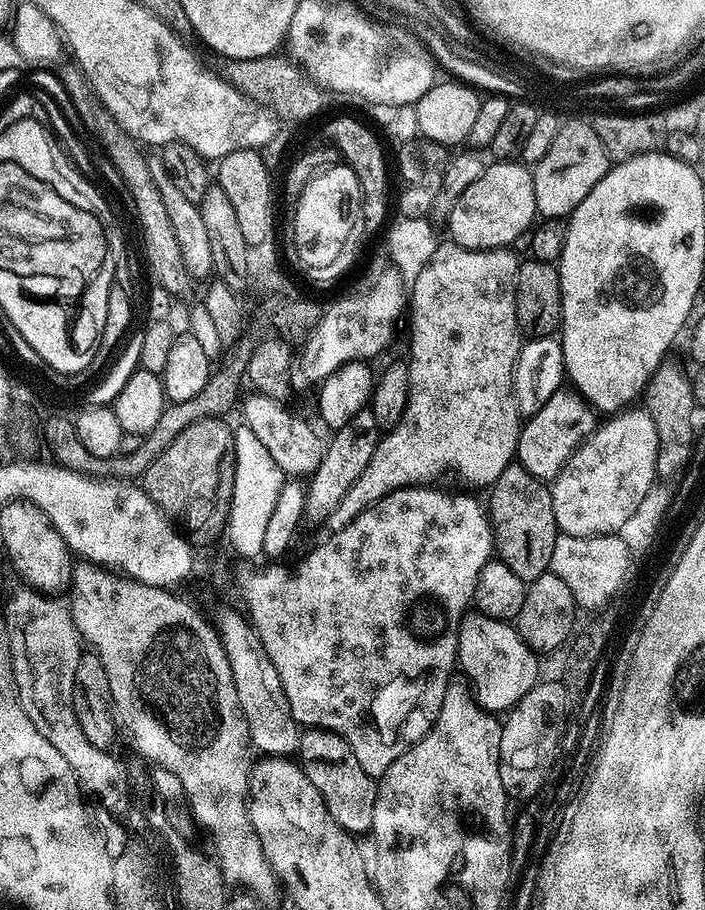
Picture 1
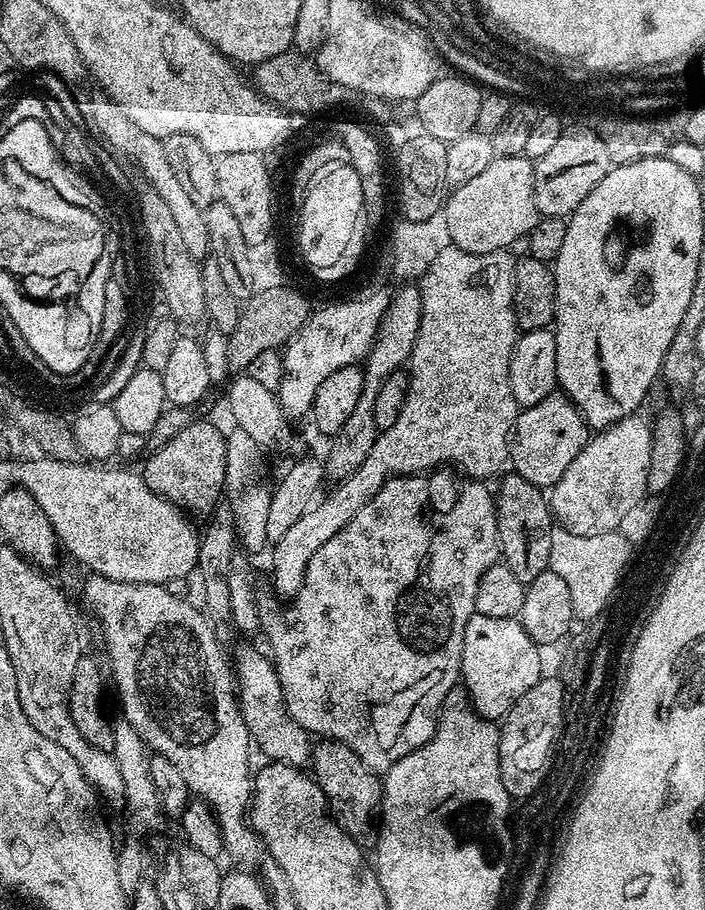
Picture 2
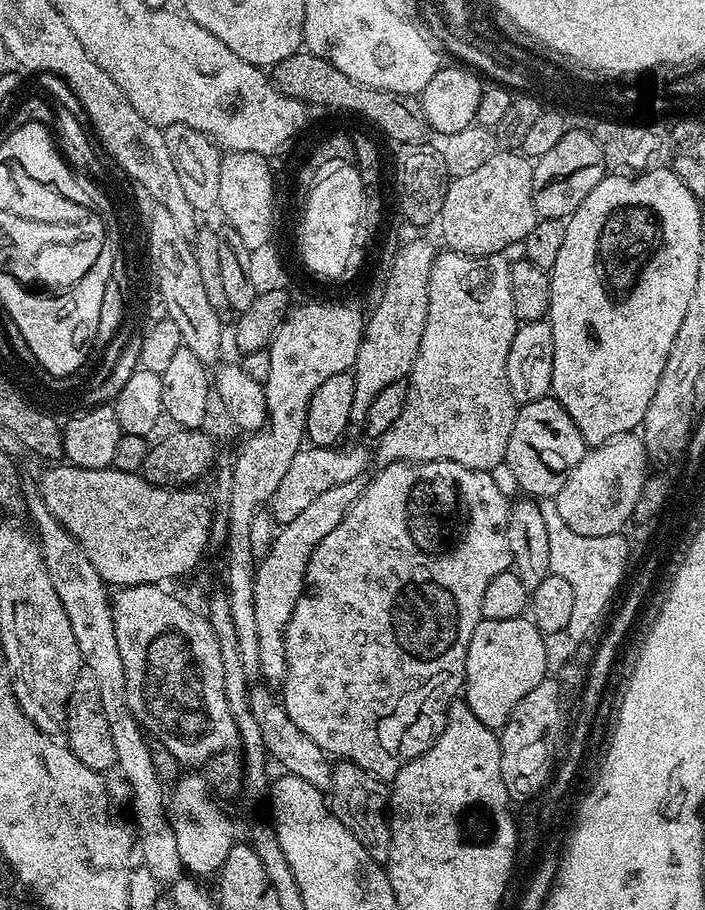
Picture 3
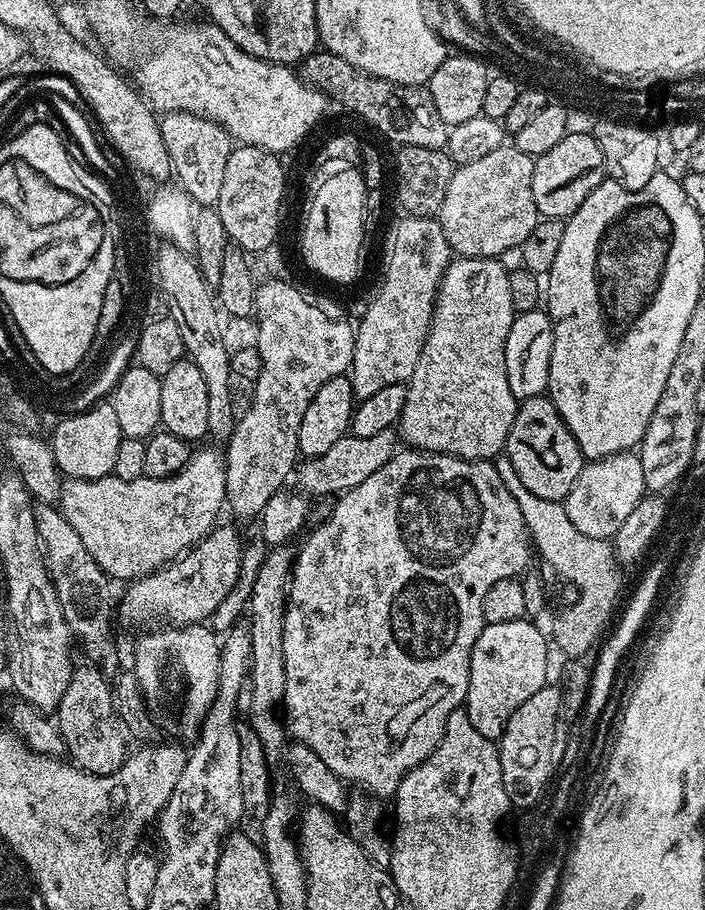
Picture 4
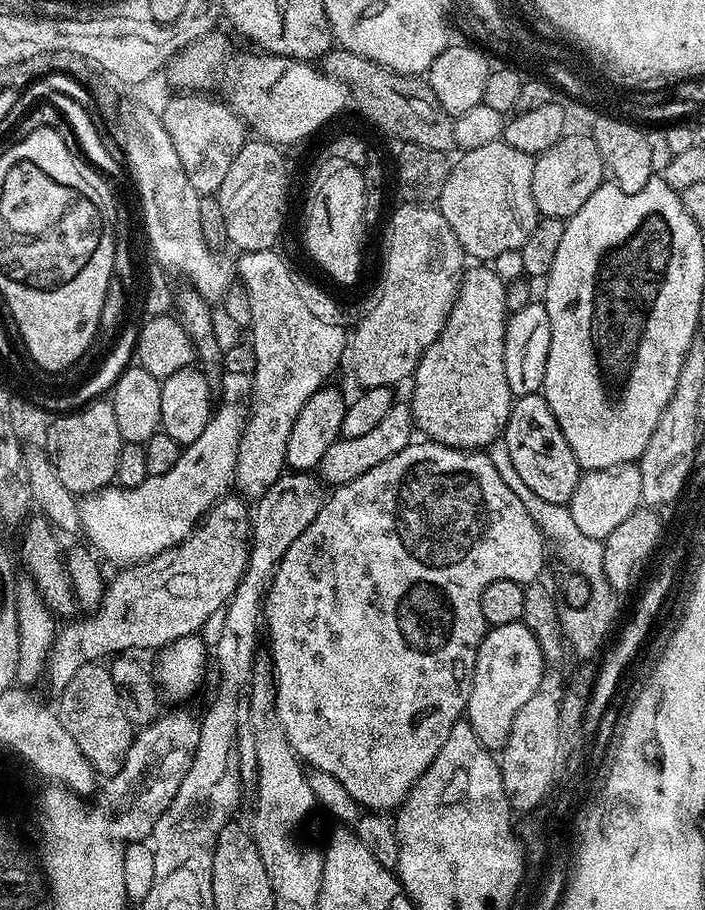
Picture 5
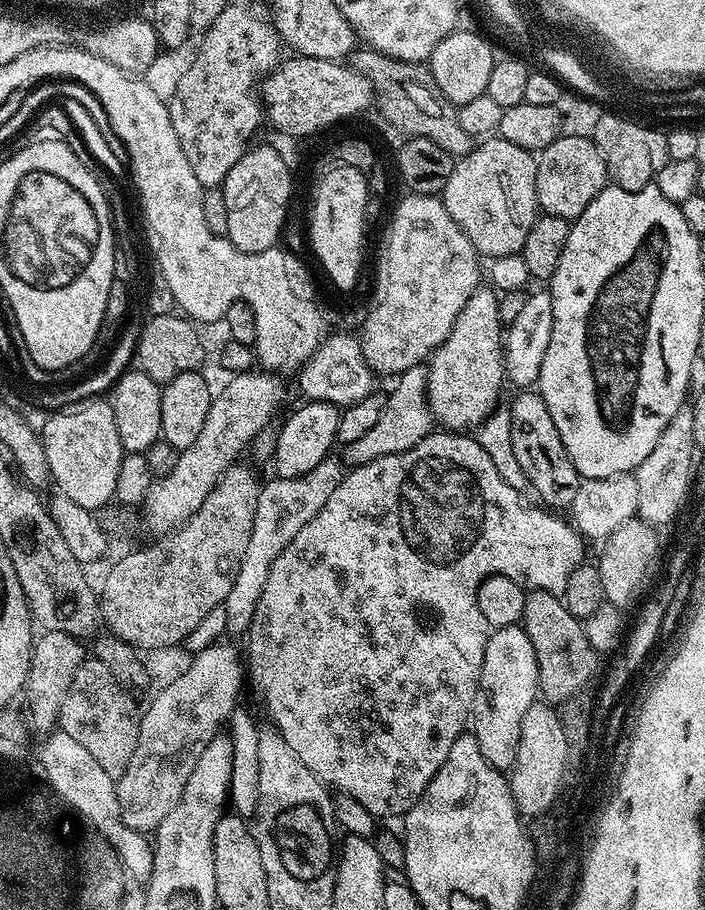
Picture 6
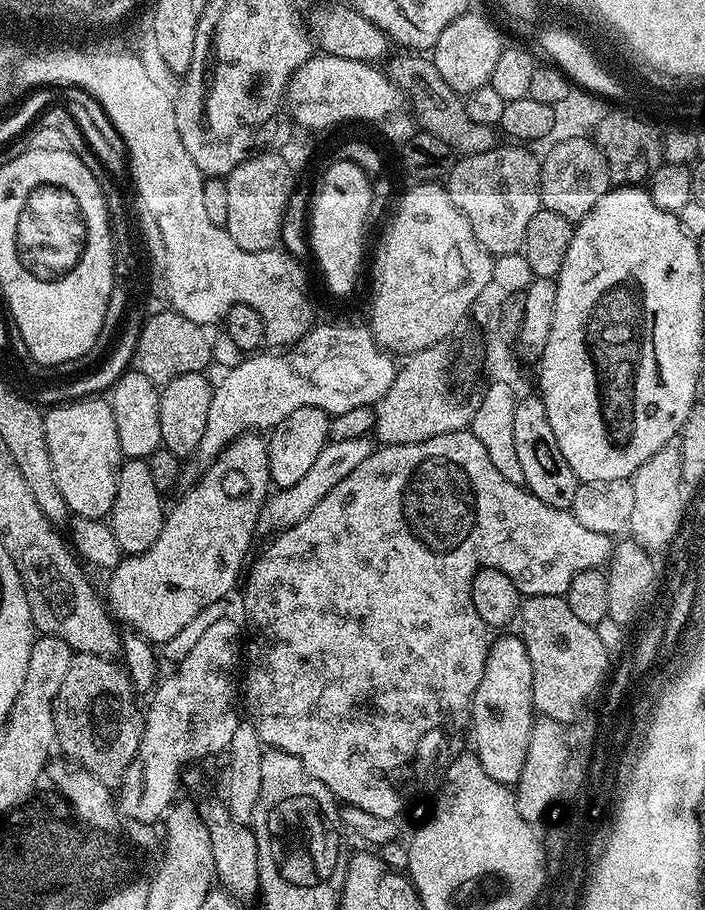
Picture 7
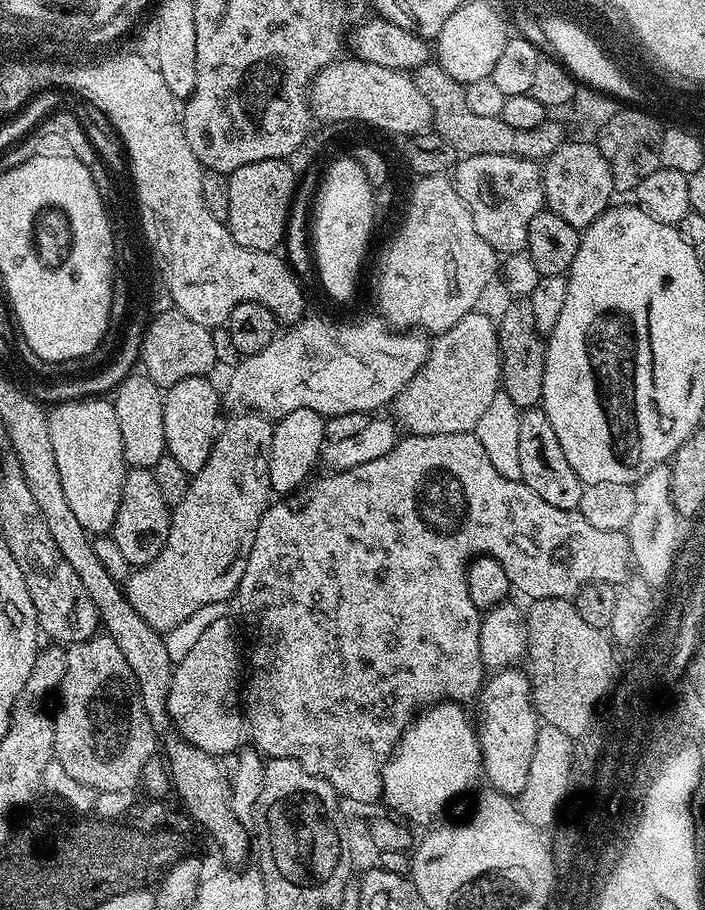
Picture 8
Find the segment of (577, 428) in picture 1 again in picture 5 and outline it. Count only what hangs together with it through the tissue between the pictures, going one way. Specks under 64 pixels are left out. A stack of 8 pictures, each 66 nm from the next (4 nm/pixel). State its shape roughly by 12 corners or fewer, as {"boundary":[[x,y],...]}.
{"boundary":[[543,394],[513,399],[502,439],[538,498],[571,501],[582,469]]}

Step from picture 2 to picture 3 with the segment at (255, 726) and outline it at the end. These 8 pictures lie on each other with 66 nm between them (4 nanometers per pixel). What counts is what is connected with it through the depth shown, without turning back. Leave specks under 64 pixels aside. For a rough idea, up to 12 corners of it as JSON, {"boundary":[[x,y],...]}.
{"boundary":[[271,687],[249,693],[265,750],[289,776],[331,789],[332,764]]}

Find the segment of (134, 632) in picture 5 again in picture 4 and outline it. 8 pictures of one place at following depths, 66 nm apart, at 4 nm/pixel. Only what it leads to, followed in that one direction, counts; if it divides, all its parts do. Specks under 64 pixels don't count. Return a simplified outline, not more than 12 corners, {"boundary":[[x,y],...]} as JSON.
{"boundary":[[221,523],[123,589],[114,616],[204,624],[240,579]]}

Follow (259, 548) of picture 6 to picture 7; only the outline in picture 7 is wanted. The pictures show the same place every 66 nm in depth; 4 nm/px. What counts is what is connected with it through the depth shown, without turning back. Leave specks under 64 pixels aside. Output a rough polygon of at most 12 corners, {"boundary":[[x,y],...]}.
{"boundary":[[371,435],[329,440],[294,486],[276,488],[256,523],[275,534],[302,522],[374,451]]}

